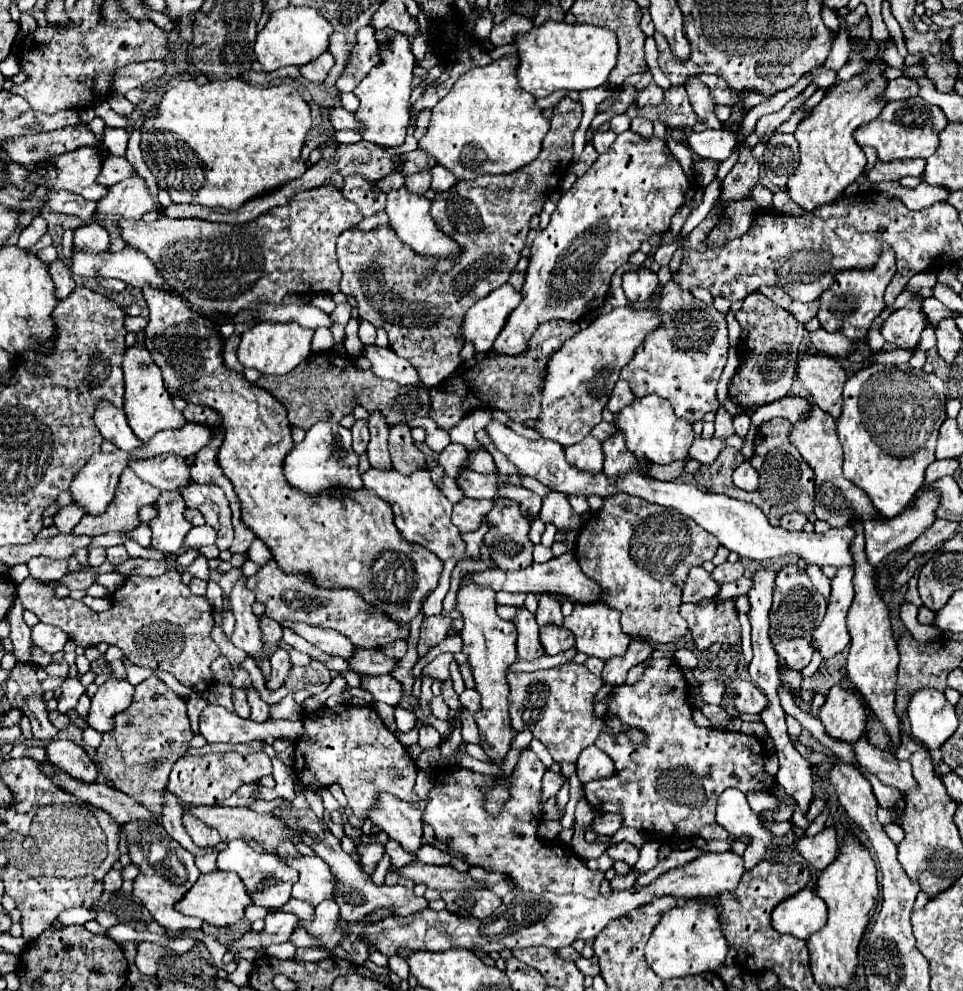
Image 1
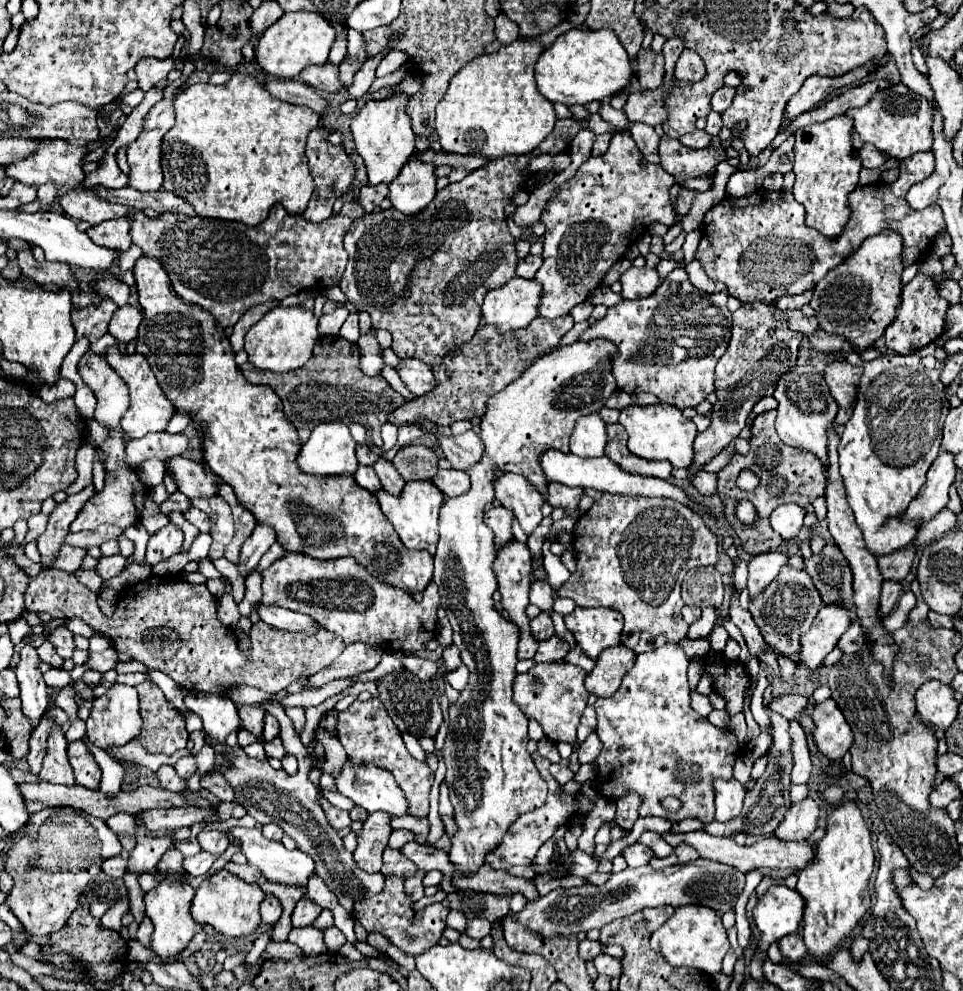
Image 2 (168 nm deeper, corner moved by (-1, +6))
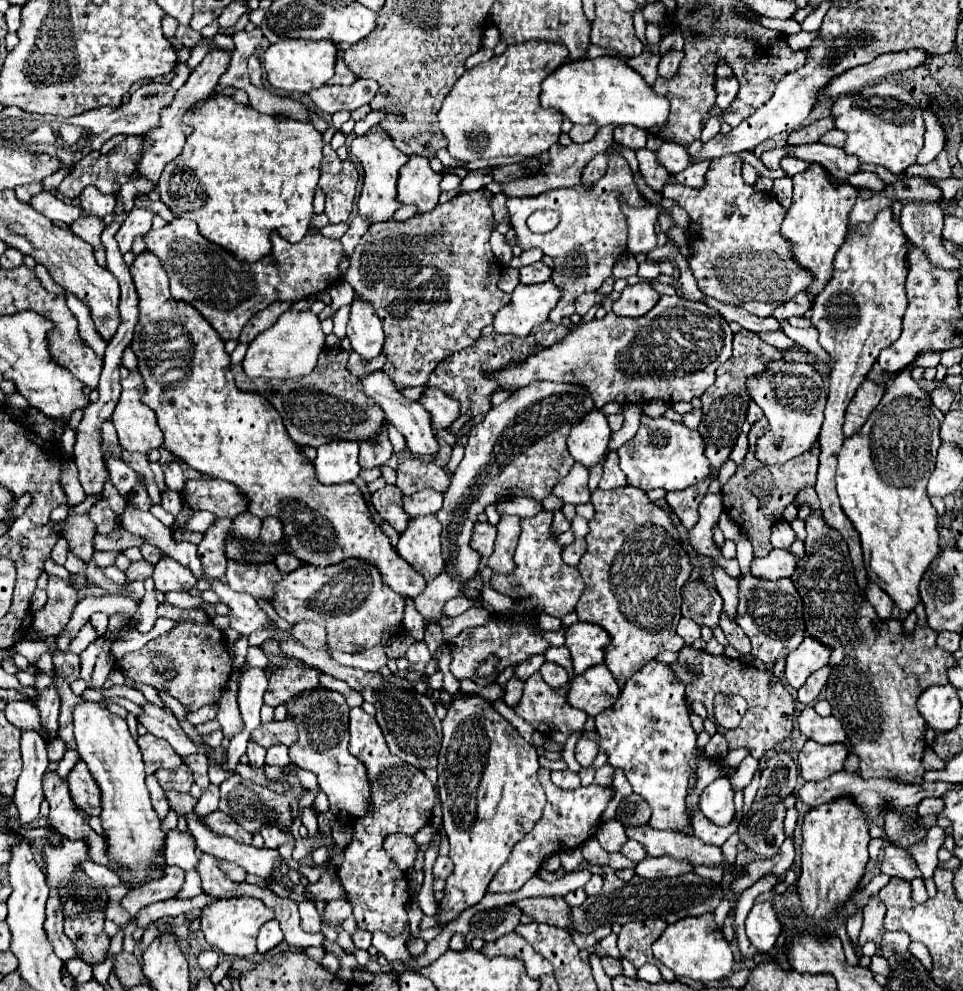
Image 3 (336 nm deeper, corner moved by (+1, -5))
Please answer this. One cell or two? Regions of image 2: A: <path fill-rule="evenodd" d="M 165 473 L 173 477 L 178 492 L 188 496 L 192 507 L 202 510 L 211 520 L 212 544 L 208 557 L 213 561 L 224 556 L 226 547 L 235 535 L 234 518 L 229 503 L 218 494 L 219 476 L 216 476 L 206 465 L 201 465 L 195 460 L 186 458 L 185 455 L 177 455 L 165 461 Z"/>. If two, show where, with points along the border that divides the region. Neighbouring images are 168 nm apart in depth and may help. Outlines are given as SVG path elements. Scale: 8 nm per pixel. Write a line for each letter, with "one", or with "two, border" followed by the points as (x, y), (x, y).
A: two, border (217, 493), (203, 496), (190, 499)

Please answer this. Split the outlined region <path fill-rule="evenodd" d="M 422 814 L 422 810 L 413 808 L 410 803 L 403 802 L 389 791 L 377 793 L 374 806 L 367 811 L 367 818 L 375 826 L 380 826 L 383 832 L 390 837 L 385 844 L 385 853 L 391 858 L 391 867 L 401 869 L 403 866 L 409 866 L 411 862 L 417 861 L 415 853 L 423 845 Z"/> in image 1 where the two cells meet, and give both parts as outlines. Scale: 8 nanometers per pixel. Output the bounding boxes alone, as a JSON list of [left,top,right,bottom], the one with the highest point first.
[[367,791,423,853],[385,840,417,869]]

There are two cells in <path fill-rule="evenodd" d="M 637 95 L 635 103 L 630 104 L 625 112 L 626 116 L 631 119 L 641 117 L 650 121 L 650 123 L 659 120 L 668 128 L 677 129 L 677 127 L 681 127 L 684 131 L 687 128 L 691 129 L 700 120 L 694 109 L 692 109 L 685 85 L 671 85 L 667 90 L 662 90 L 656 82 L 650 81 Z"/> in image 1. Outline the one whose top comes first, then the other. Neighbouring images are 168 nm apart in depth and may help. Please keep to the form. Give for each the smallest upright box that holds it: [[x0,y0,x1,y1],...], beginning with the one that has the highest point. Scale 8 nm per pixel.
[[635,81,664,107],[625,85,700,131]]

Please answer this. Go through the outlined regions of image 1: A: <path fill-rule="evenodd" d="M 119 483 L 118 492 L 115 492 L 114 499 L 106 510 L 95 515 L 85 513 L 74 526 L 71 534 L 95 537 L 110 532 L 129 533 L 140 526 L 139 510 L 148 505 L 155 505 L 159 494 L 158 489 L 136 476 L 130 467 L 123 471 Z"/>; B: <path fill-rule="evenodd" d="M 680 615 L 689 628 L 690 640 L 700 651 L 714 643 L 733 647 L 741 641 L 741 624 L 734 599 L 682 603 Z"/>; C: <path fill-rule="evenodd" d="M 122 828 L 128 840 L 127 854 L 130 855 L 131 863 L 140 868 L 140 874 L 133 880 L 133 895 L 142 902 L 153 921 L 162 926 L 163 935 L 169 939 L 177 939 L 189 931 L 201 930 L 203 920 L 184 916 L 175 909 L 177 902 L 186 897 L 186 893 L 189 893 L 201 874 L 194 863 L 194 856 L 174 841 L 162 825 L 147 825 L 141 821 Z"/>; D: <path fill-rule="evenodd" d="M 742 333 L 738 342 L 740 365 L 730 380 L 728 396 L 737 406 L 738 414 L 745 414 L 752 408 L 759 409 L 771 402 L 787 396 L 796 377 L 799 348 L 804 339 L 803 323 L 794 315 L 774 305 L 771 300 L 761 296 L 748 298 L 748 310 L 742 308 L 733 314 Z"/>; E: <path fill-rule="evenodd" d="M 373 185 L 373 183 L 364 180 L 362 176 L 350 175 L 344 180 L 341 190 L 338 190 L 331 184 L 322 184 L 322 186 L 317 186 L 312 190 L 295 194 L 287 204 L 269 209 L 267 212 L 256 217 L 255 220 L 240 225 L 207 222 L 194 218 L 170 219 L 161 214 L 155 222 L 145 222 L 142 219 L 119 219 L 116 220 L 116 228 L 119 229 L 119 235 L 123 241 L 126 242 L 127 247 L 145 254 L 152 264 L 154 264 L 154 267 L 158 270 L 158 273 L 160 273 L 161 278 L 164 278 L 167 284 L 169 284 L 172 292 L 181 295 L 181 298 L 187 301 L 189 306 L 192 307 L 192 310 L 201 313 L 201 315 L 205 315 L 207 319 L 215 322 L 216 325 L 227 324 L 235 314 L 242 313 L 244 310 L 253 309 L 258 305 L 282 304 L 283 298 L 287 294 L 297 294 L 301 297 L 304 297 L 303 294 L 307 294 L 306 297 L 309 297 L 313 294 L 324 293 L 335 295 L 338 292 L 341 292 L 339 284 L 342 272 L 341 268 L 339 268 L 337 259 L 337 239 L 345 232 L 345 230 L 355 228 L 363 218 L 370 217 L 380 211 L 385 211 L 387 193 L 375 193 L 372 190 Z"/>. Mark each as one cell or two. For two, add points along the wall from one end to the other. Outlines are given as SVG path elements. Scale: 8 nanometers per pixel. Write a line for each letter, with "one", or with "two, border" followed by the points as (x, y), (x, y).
A: one
B: one
C: one
D: one
E: two, border (341, 190), (341, 193), (356, 206), (364, 217)

